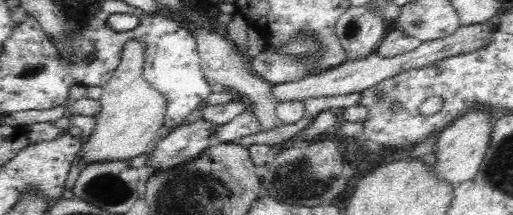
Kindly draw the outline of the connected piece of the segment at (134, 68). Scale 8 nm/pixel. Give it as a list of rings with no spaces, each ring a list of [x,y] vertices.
[[[138,40],[128,41],[113,77],[103,86],[99,99],[102,111],[97,115],[97,122],[90,139],[81,148],[80,156],[86,163],[110,161],[110,159],[132,159],[151,150],[158,138],[158,129],[165,125],[167,99],[154,86],[144,80],[144,44]]]

